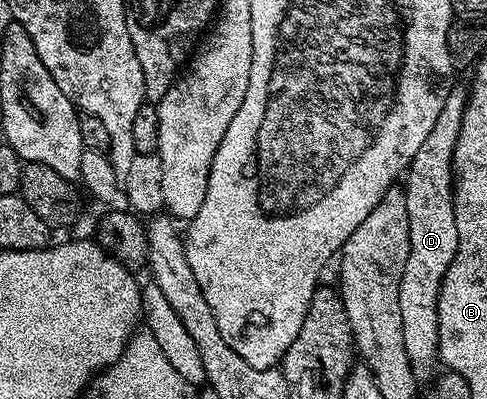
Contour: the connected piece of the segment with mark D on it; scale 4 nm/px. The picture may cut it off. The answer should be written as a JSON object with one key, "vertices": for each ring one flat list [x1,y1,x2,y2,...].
{"vertices":[[452,87,451,92,445,98,445,106,441,106,441,114,433,130,429,130,429,138,421,142,421,150,408,164,405,173,405,191,407,194,407,209,409,210,409,258,405,258,405,270,401,274,401,290,399,301,401,302,401,330,405,334,405,354,411,363,411,373,416,381,423,382,434,374,439,359,439,322,438,302,441,294,441,284,453,258,457,254,459,235,457,234,457,222,455,221,455,190,453,187,453,173,451,159,453,150,457,146,457,138,461,134,461,122,463,121,463,108,467,104,467,92]]}

